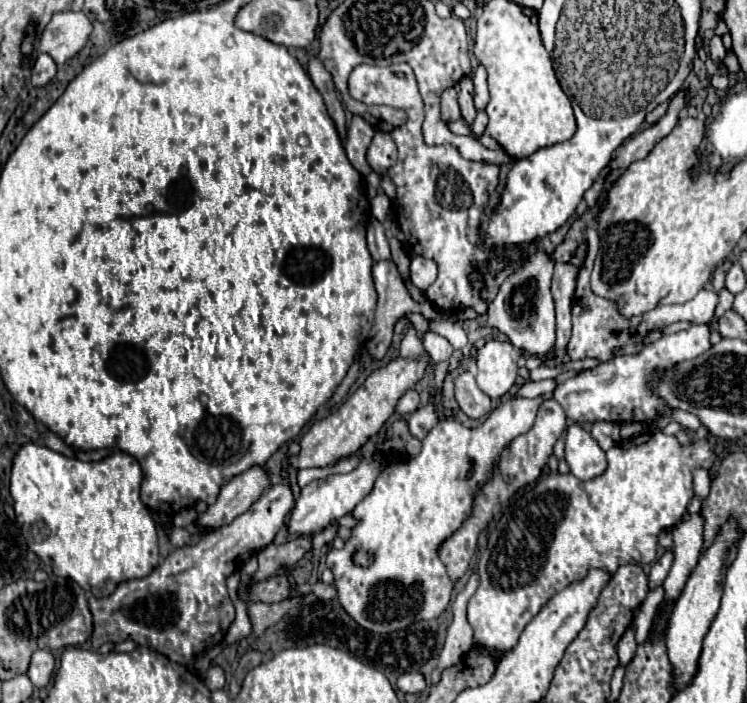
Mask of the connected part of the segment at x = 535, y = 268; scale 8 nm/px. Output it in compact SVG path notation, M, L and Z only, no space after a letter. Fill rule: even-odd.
M536 250L526 254L522 266L502 282L496 298L488 306L488 326L498 322L498 330L508 336L512 346L534 356L544 356L554 348L554 302L550 296L552 268L554 262L548 252Z

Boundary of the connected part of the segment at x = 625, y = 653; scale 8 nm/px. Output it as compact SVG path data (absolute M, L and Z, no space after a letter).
M628 628L626 634L620 638L618 642L618 658L620 658L620 664L626 666L632 658L634 658L634 652L636 652L636 640L634 640L634 630Z

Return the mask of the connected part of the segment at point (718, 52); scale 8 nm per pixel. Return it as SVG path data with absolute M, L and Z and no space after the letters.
M714 36L710 40L710 58L712 58L714 64L718 64L718 62L724 60L724 56L726 56L726 48L722 44L722 38L720 36Z

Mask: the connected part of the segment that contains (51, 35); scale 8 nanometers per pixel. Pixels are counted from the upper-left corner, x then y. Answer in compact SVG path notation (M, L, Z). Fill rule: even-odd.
M58 12L44 28L38 50L50 54L56 64L64 64L84 48L90 32L92 22L84 12Z

